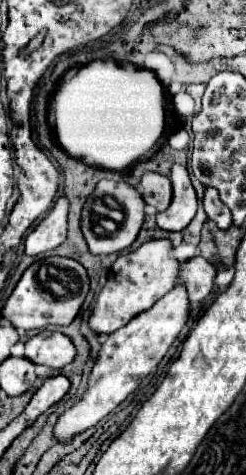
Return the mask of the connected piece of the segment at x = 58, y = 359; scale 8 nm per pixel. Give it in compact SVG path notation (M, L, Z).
M44 329L26 341L24 357L36 365L62 369L76 357L76 349L72 341L60 331Z

